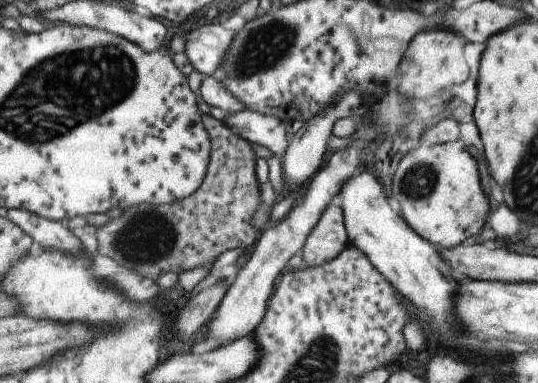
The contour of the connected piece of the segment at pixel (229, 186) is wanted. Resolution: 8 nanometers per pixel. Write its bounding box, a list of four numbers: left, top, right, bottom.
[95,115,263,278]

